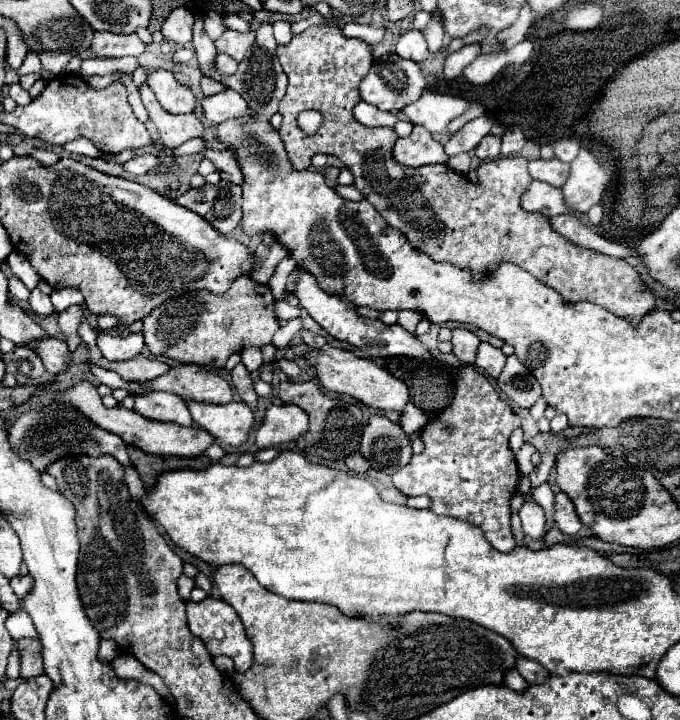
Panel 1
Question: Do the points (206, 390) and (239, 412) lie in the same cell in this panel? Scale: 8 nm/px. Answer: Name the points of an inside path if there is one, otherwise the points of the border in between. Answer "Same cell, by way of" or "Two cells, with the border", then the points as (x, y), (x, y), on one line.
Two cells, with the border (186, 400), (193, 400), (194, 402), (199, 403), (208, 403), (211, 405), (226, 405), (227, 403), (230, 403), (233, 399), (235, 399)

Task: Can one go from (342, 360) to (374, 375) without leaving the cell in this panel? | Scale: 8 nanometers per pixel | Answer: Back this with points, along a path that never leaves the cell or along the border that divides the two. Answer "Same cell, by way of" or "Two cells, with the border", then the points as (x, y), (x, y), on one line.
Same cell, by way of (358, 366)

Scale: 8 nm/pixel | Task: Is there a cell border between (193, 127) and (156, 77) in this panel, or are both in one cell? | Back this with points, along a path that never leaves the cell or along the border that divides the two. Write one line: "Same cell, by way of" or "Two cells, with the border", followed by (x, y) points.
Two cells, with the border (147, 84), (151, 87), (157, 101), (159, 101), (161, 107), (167, 113), (194, 113)

